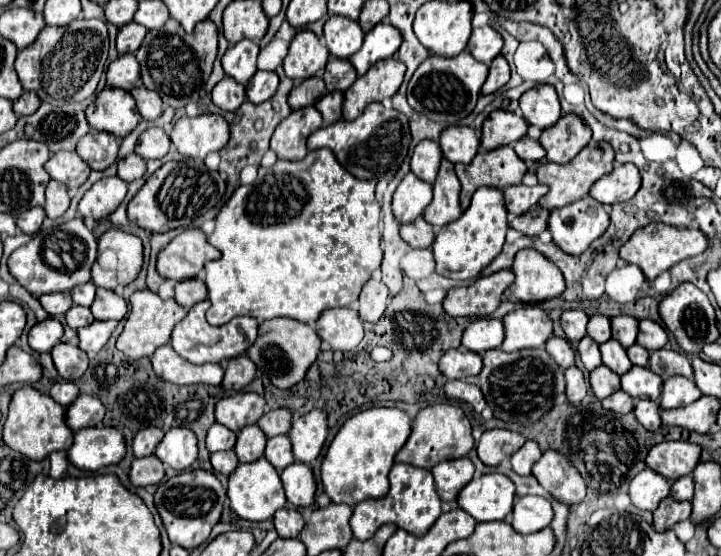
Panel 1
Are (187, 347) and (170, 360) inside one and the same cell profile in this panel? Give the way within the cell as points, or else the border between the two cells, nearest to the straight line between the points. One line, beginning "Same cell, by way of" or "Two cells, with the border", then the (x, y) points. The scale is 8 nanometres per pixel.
Two cells, with the border (170, 344), (174, 351), (182, 359), (188, 361), (188, 363), (193, 363), (194, 365), (203, 365), (204, 363), (220, 364)

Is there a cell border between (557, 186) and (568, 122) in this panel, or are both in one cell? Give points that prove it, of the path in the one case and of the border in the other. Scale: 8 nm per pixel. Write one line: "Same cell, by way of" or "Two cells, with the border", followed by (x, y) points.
Two cells, with the border (547, 162), (559, 164), (569, 163), (592, 140)

